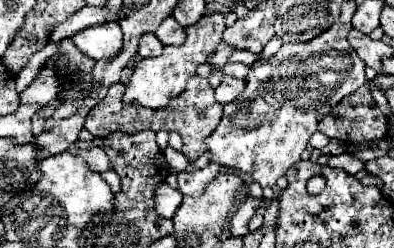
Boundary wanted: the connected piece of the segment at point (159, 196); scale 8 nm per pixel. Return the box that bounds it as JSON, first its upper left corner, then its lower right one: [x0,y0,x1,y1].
[156,182,182,218]

